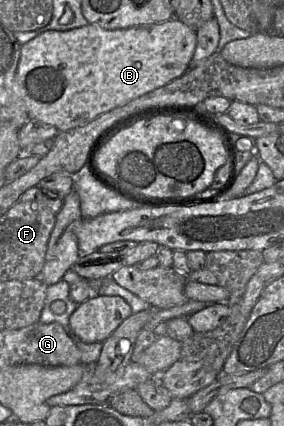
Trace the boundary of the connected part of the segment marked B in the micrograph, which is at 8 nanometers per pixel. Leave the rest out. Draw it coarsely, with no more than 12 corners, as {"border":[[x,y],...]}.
{"border":[[174,17],[45,31],[17,92],[59,132],[181,77],[196,30]]}

